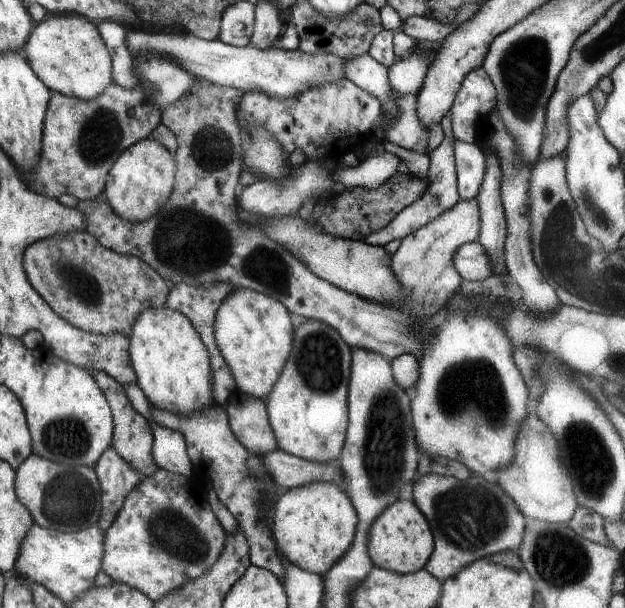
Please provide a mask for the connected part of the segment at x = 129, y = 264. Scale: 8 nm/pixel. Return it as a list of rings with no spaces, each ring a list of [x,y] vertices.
[[[88,231],[56,234],[32,243],[24,251],[23,265],[36,292],[58,316],[96,334],[128,335],[140,312],[166,305],[171,287],[149,264],[104,248]]]

